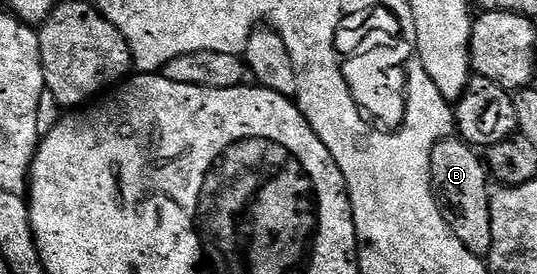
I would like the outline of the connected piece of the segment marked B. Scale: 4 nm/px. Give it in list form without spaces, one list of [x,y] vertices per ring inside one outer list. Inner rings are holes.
[[[458,136],[433,147],[431,156],[431,189],[435,192],[435,201],[439,204],[445,223],[461,239],[461,243],[475,257],[486,258],[493,247],[493,219],[491,218],[491,190],[487,185],[489,174],[484,158],[479,157],[474,148]]]

